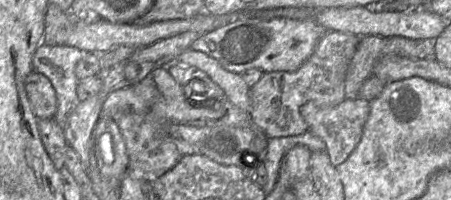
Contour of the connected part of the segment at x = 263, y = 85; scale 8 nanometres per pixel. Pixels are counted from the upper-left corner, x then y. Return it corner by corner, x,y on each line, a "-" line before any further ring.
329,30
317,42
310,57
295,71
264,72
259,81
250,87
251,122
254,127
263,132
267,138
288,137
300,135
307,131
300,108
313,101
320,107
333,107
343,102
345,94
345,77
351,59
356,51
360,37
351,33

